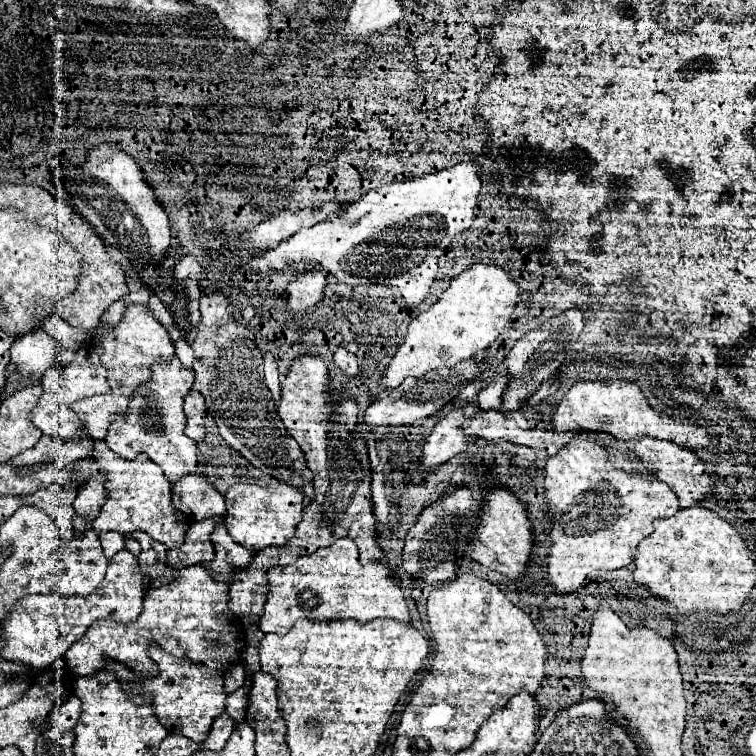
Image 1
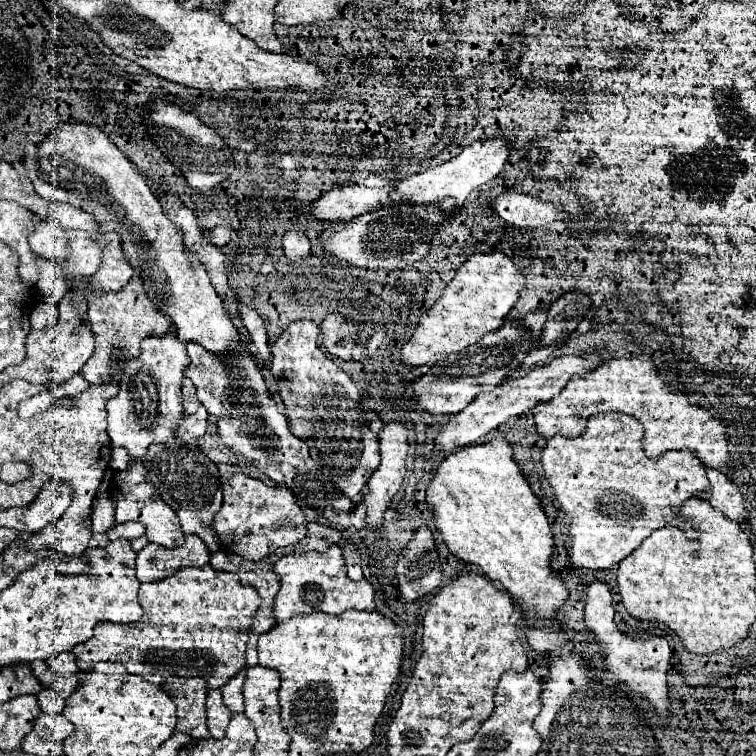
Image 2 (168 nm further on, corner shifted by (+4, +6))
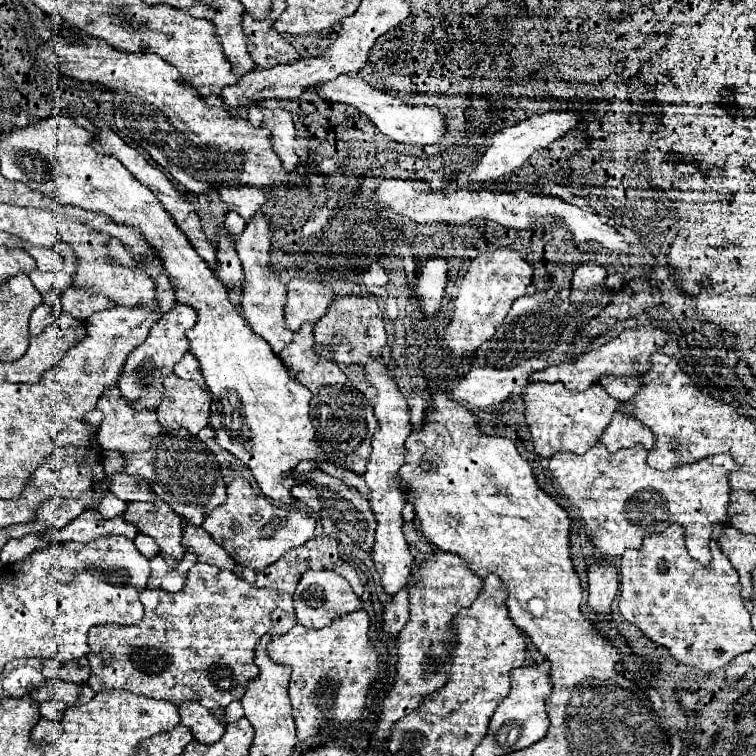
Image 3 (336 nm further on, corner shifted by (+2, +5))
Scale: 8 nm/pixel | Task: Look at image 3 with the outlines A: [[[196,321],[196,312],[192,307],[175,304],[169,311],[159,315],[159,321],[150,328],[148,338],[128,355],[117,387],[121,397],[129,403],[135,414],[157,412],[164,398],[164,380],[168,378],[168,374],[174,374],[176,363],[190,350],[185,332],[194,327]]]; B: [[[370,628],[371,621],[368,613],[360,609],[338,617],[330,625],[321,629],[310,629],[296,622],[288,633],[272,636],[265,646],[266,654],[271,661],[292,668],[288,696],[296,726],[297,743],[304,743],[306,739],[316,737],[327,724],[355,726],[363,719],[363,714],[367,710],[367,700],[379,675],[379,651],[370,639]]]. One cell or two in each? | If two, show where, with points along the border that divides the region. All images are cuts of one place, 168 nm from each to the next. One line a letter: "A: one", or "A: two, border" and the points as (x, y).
A: one
B: one

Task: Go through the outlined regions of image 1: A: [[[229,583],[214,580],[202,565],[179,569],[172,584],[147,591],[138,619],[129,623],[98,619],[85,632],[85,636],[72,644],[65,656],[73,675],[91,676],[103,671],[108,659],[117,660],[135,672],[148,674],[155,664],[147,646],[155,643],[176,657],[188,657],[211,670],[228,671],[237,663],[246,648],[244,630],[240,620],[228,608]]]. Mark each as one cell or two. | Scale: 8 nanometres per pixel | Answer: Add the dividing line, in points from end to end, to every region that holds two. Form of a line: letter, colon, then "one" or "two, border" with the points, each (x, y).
A: one

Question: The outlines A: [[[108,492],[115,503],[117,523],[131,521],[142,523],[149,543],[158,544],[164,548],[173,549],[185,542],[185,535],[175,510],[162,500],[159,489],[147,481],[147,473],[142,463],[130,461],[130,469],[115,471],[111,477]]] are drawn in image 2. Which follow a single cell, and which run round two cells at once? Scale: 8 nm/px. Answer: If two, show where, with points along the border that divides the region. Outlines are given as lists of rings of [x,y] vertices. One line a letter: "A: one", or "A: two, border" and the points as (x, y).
A: one

